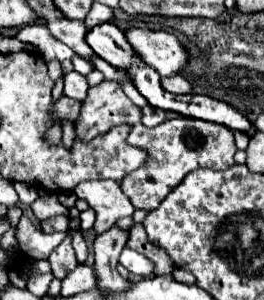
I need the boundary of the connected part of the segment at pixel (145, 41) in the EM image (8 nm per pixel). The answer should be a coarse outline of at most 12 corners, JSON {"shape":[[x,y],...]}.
{"shape":[[133,28],[125,36],[161,76],[189,62],[169,32]]}

